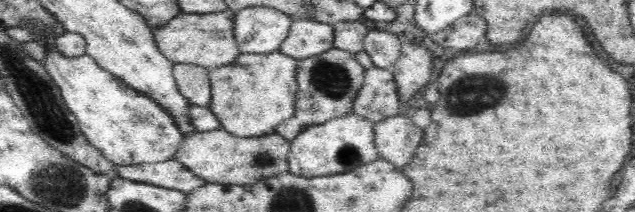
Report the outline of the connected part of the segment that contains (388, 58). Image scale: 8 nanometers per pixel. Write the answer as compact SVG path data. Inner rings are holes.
M373 28L365 37L364 50L375 67L392 67L402 51L398 34Z

